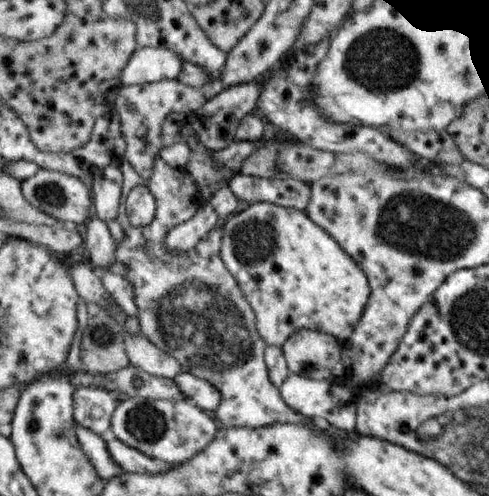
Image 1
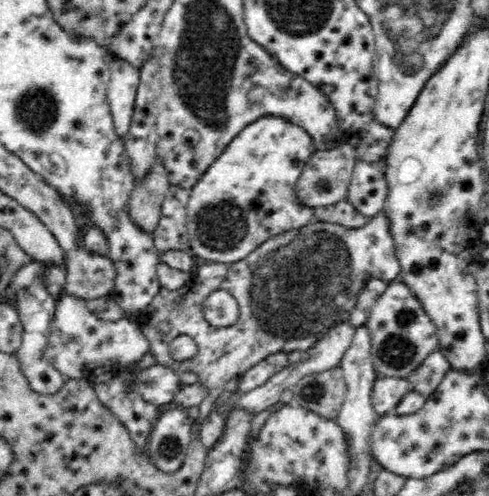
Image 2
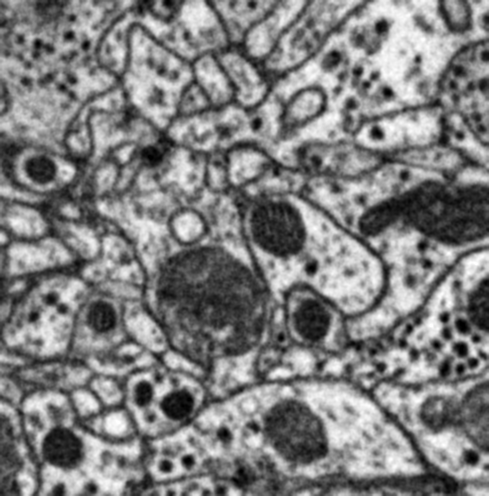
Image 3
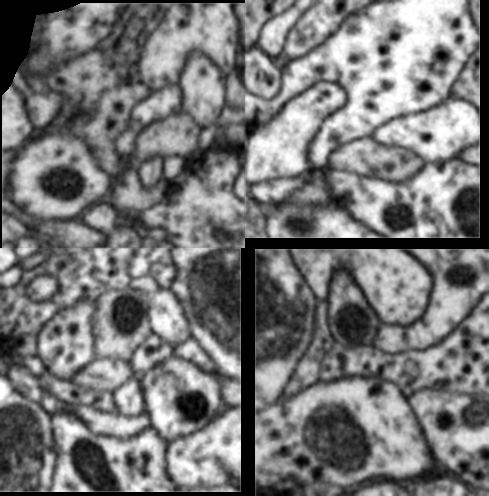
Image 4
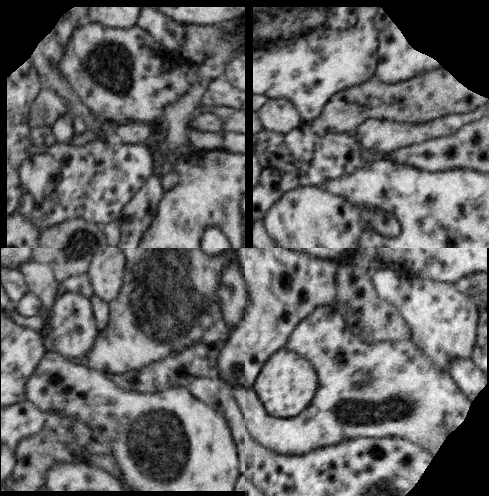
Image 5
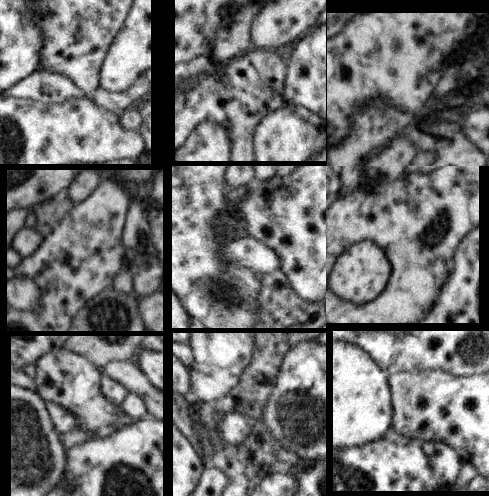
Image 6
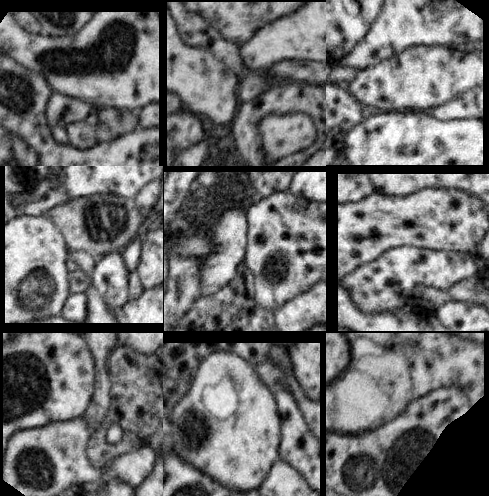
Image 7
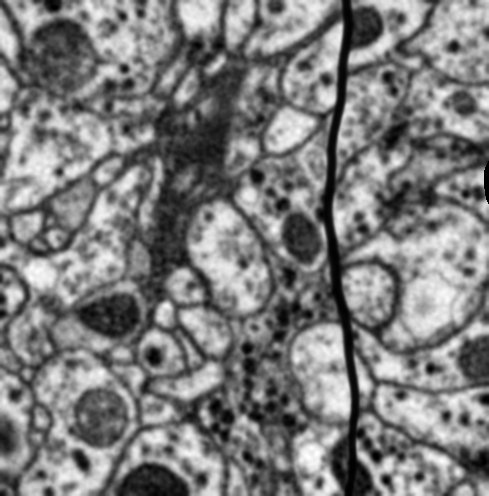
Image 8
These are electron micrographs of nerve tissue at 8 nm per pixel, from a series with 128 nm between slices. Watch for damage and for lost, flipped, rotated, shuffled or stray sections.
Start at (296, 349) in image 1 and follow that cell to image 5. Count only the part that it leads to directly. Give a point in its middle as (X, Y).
(281, 288)

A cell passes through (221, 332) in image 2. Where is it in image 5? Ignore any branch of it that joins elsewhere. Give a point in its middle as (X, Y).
(167, 285)

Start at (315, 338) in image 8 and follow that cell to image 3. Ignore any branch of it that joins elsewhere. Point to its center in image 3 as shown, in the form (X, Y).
(308, 429)

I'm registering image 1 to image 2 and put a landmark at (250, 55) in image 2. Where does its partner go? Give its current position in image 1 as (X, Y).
(437, 273)

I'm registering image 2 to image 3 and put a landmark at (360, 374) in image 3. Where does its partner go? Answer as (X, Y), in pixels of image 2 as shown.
(370, 132)

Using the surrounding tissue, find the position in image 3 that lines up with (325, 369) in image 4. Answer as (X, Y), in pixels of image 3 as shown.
(284, 358)

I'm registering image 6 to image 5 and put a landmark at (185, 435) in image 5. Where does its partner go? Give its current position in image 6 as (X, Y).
(315, 398)

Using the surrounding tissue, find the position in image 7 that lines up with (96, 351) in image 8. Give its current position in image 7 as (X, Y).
(69, 242)

